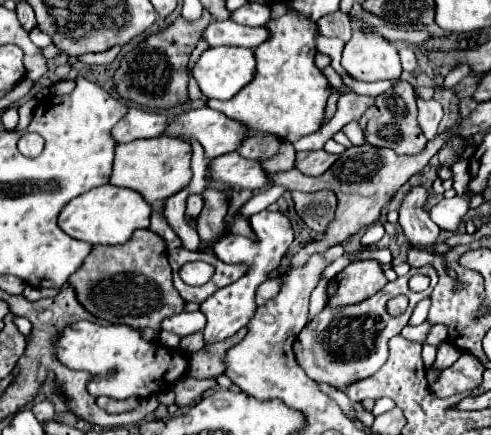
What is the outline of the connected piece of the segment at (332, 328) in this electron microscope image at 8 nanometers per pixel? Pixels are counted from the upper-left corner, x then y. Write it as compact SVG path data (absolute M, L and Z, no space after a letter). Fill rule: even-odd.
M423 266L423 270L413 268L407 276L401 276L395 282L389 282L371 300L365 300L365 302L355 304L355 306L345 306L345 308L325 306L323 312L317 314L315 320L305 330L301 330L301 334L297 336L297 340L293 344L293 352L297 356L299 366L307 372L309 378L327 382L327 384L337 386L337 388L345 388L347 384L351 384L355 380L361 380L361 378L367 378L367 376L375 374L387 362L387 356L389 356L387 342L407 326L415 304L419 300L431 296L431 290L435 288L435 284L437 284L435 268L433 266ZM417 272L423 272L431 278L429 288L423 290L423 292L411 292L407 288L409 276L413 276ZM401 294L409 298L409 306L403 314L391 316L387 312L387 302L395 296L401 296Z

